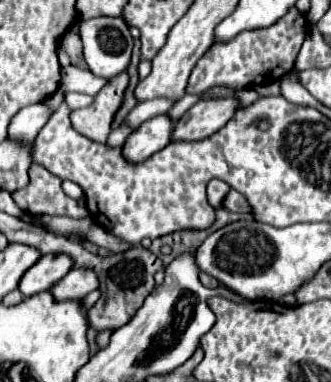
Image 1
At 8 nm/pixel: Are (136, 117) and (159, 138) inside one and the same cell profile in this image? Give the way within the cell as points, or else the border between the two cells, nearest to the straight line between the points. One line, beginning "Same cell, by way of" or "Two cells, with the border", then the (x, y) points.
Two cells, with the border (135, 130), (144, 121), (148, 121), (148, 119), (152, 119), (156, 115), (167, 114)

